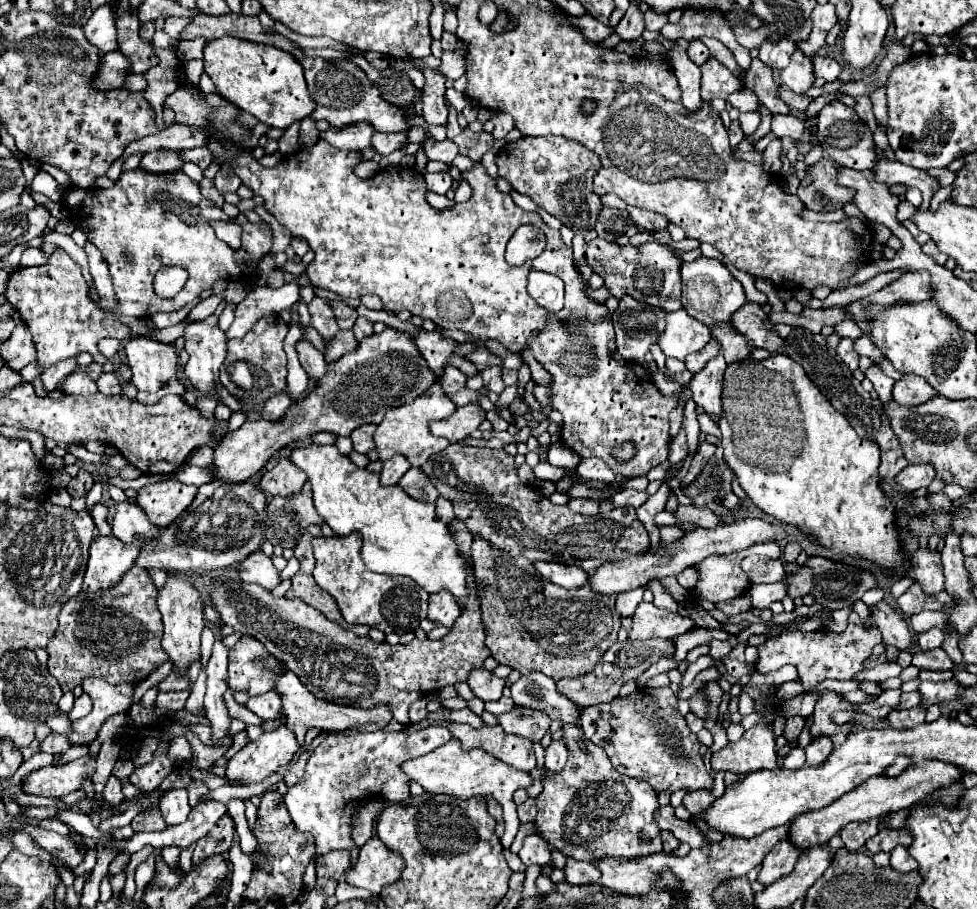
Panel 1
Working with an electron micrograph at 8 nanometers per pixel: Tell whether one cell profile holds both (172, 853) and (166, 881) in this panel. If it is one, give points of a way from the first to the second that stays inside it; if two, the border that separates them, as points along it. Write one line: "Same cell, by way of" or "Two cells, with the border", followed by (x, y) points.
Two cells, with the border (161, 850), (161, 857), (163, 858), (163, 861), (165, 861), (165, 863), (172, 870), (174, 870)

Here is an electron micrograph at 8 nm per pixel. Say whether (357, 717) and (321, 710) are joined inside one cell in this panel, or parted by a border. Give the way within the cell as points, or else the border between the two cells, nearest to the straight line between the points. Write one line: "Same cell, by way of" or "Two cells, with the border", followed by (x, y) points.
Same cell, by way of (342, 718)

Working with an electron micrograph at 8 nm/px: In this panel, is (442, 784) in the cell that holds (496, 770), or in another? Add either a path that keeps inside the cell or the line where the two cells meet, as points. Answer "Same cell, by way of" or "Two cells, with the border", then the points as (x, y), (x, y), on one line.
Same cell, by way of (465, 779)

